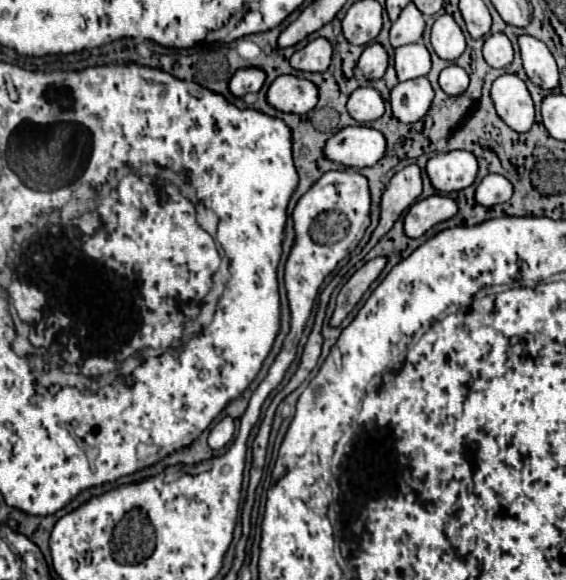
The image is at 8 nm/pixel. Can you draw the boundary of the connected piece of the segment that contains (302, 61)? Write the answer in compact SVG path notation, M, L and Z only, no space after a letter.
M316 38L308 42L302 50L296 50L290 64L302 72L324 72L330 66L332 44L326 38Z

